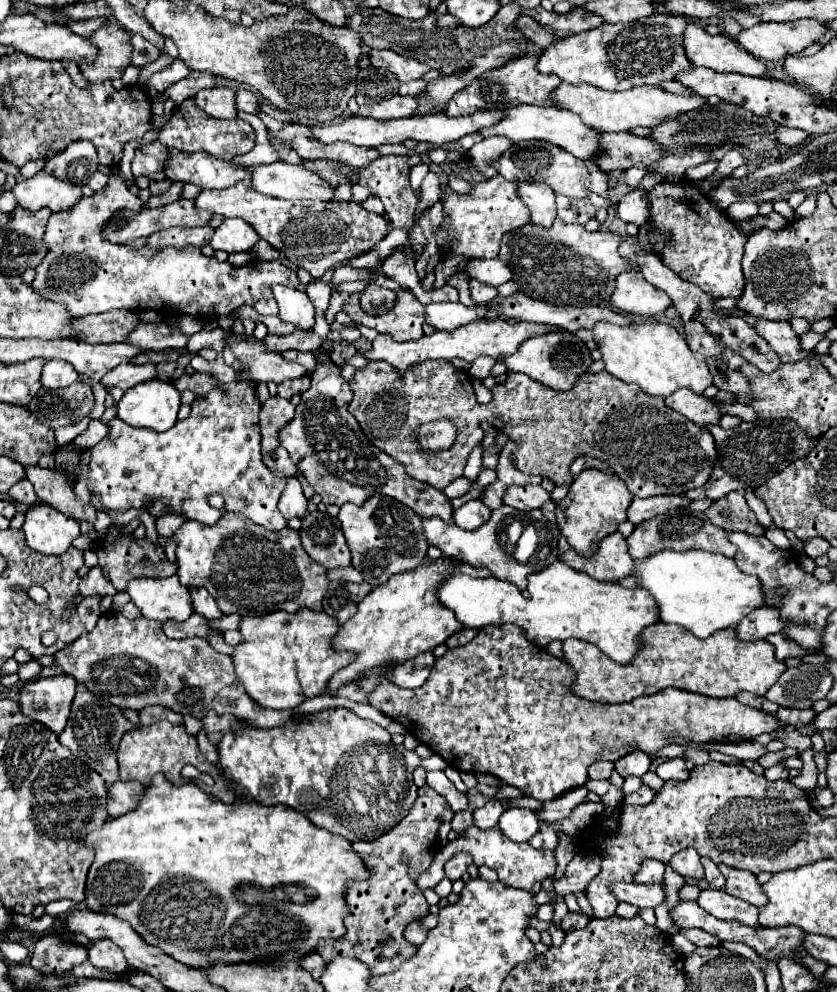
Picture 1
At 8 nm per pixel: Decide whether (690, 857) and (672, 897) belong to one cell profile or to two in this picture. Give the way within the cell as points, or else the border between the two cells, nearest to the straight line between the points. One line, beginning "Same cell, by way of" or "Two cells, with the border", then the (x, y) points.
Two cells, with the border (669, 864), (679, 875), (683, 876), (686, 879)

